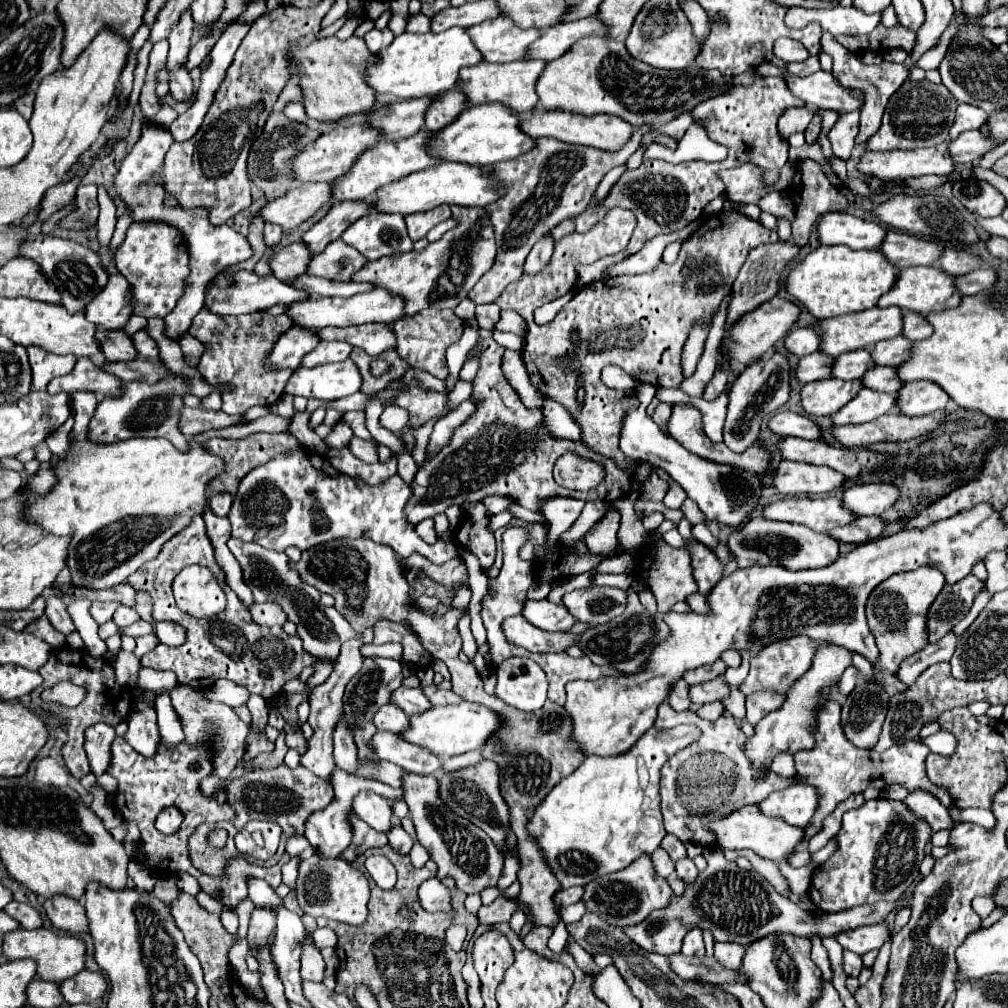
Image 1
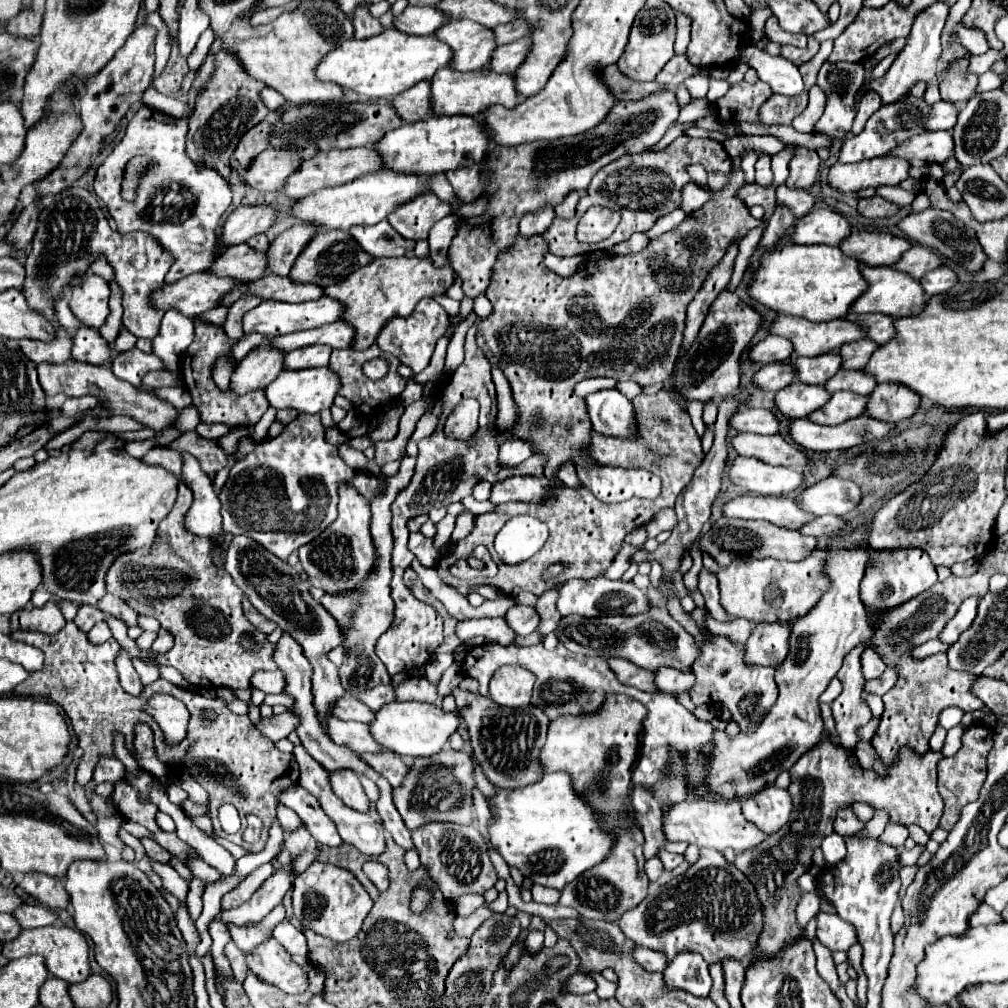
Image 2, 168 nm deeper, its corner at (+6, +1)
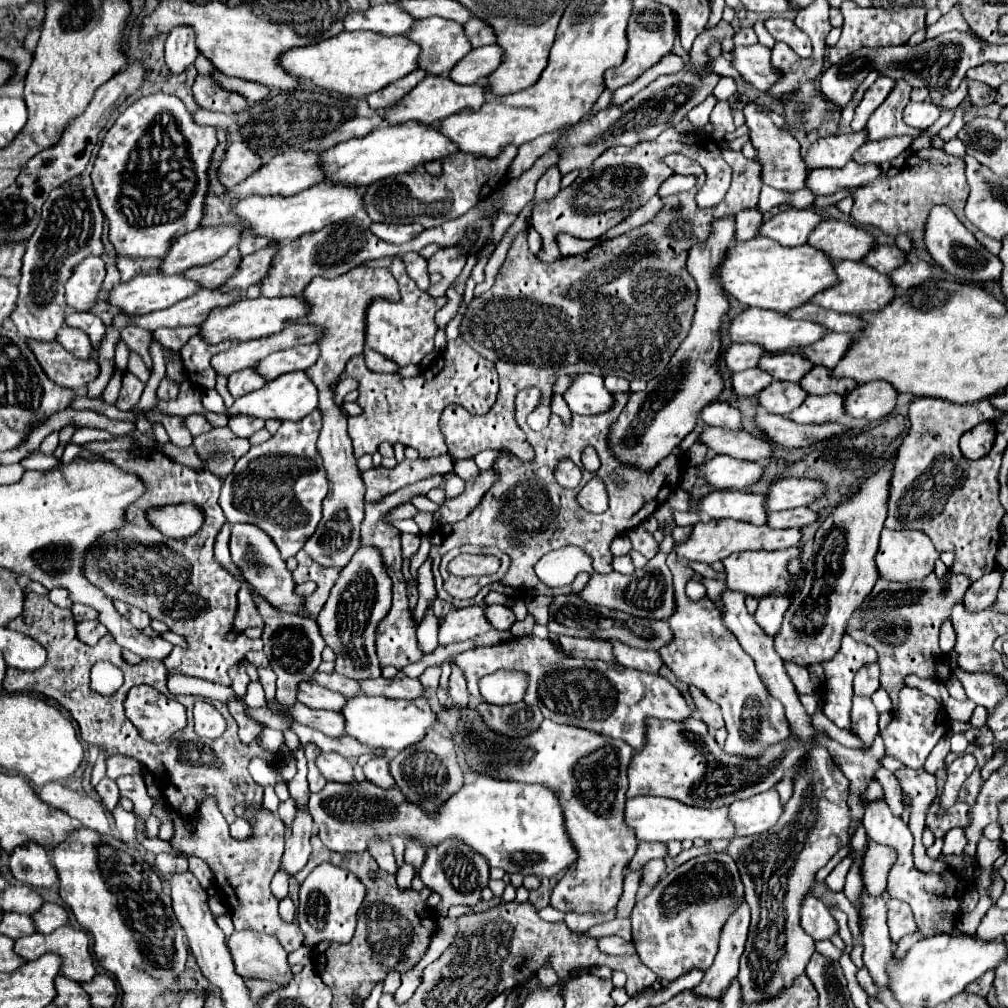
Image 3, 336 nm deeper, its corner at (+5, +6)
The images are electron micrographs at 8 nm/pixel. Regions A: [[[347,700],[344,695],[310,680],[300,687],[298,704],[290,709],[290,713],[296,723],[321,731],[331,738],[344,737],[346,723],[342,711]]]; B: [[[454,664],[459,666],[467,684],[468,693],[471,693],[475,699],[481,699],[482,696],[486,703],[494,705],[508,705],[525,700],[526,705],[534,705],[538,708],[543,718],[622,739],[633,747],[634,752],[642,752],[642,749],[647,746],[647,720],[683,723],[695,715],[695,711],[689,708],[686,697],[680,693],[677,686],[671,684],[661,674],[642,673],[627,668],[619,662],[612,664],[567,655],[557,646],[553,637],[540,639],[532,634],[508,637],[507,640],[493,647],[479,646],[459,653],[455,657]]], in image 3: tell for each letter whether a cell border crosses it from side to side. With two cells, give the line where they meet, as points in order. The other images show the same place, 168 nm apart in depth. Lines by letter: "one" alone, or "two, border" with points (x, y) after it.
A: two, border (298, 702), (300, 701), (312, 708), (341, 712)
B: two, border (482, 695), (478, 682), (498, 668), (509, 668), (527, 674), (524, 699)

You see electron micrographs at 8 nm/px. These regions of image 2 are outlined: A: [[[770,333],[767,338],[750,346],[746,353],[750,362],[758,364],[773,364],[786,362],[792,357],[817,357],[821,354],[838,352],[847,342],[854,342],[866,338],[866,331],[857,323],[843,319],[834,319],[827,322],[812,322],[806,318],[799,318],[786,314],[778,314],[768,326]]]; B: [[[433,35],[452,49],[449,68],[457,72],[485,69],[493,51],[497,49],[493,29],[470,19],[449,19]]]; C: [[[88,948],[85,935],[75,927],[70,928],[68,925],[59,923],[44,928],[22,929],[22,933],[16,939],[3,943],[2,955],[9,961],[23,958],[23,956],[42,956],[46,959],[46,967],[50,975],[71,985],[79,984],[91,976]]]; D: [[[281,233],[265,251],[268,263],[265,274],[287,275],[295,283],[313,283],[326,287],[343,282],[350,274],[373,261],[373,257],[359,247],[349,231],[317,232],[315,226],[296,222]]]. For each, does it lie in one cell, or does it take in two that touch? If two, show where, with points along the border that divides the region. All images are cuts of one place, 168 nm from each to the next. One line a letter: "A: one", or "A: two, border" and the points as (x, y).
A: two, border (769, 335), (785, 337), (791, 343), (794, 355)
B: one
C: one
D: two, border (317, 232), (297, 255), (287, 274)

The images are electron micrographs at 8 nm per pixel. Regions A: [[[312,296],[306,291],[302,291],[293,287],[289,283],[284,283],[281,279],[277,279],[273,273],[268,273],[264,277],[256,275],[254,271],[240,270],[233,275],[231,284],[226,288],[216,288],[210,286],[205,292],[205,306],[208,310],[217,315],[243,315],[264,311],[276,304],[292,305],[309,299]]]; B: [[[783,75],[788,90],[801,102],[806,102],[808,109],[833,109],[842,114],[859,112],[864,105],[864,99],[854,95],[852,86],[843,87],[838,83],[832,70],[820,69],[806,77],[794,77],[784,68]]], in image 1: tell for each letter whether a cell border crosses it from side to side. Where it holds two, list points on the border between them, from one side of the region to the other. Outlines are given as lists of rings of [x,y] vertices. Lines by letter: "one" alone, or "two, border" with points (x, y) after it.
A: one
B: one

